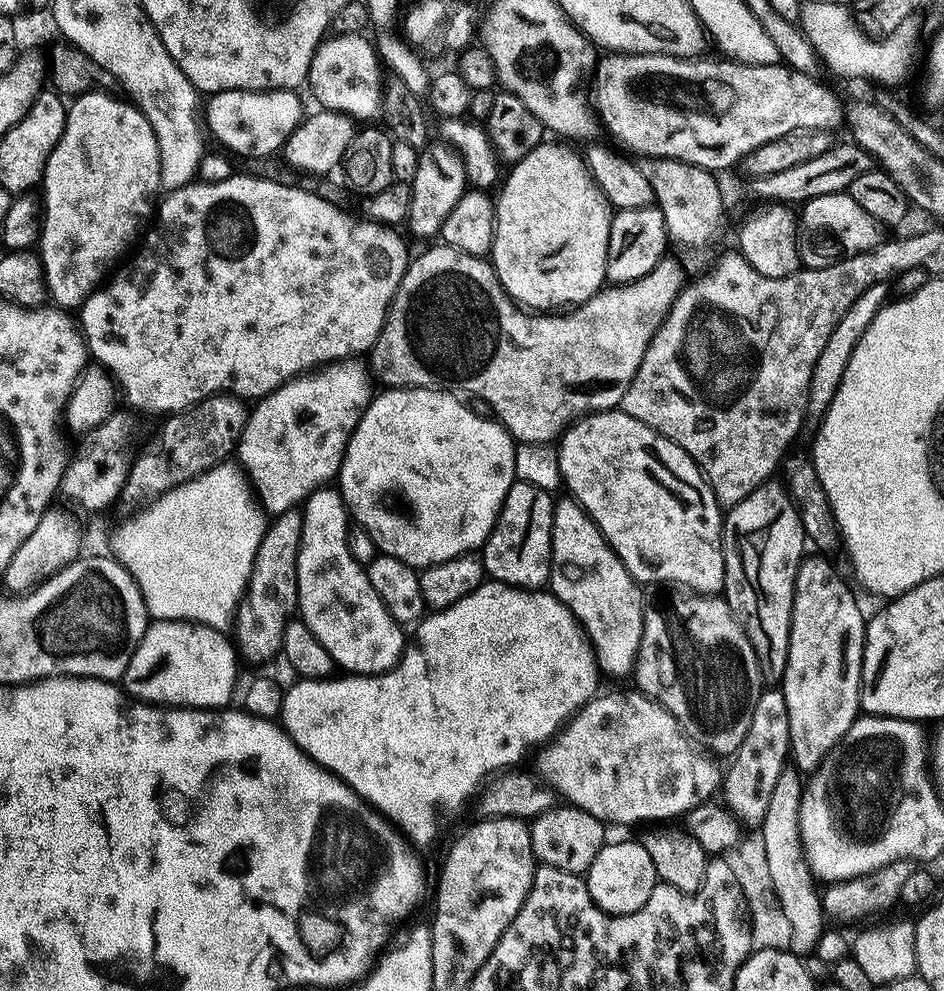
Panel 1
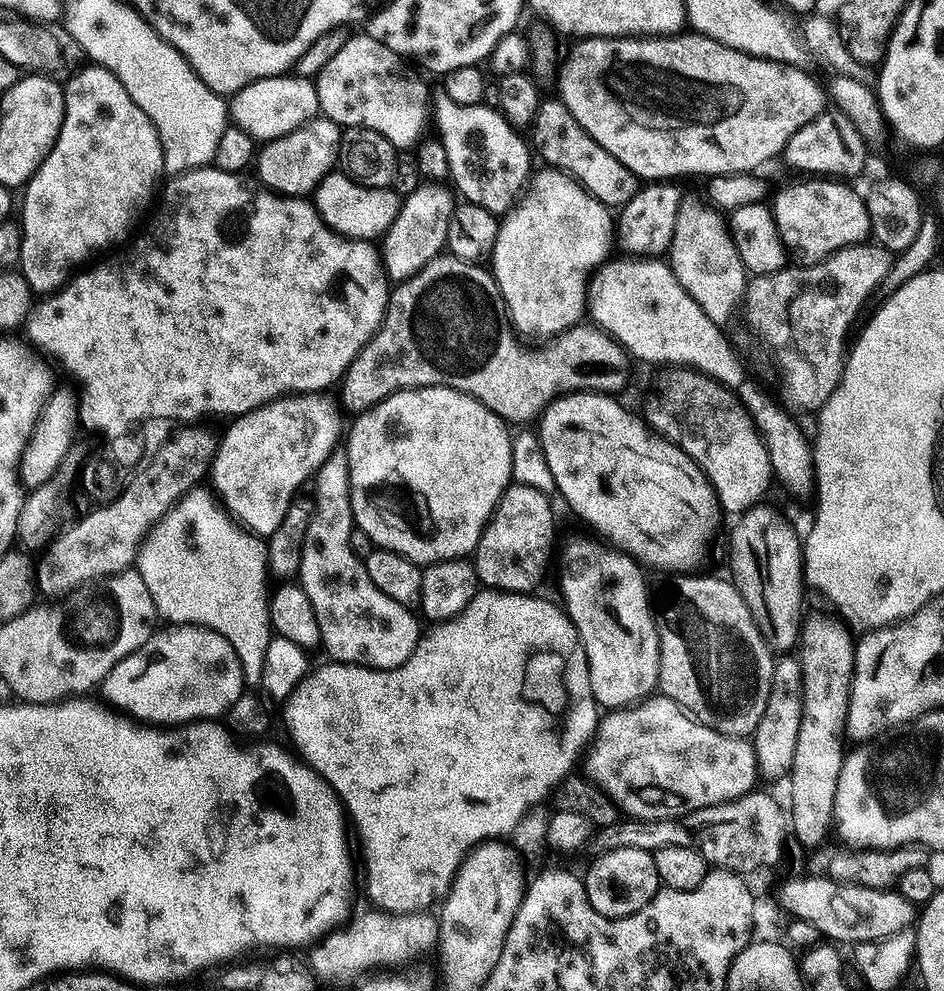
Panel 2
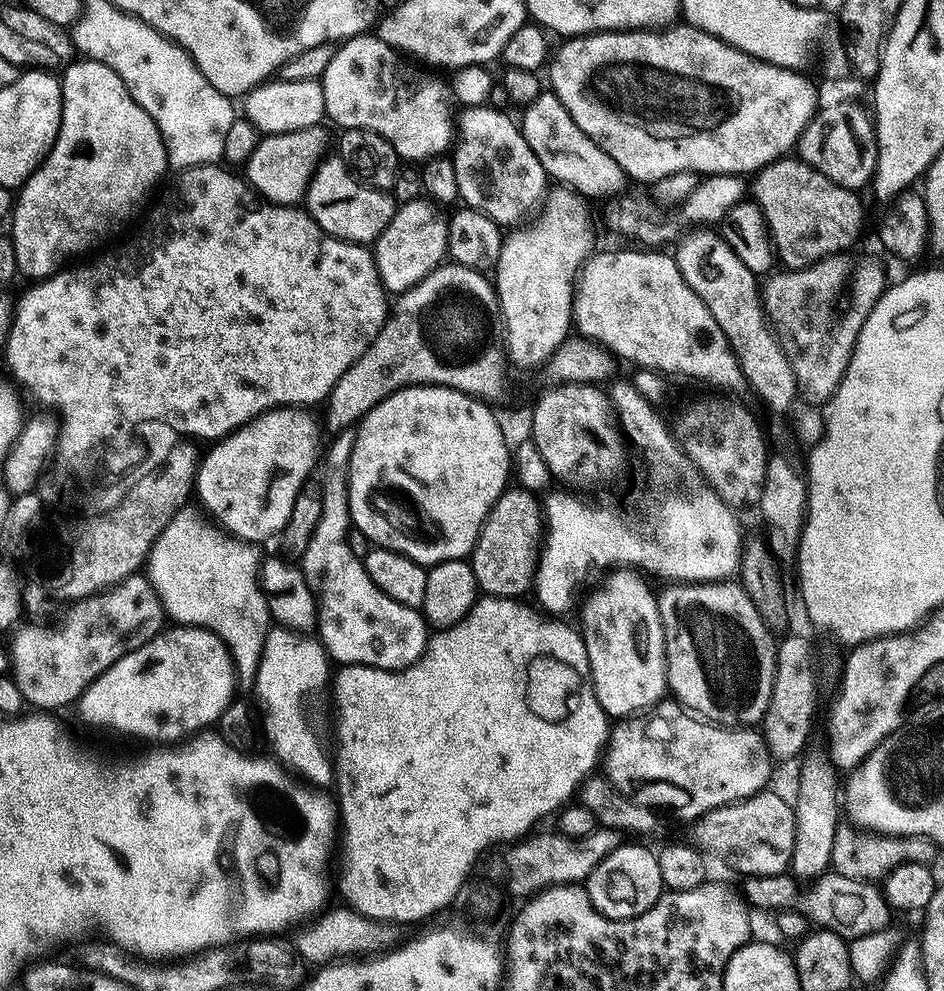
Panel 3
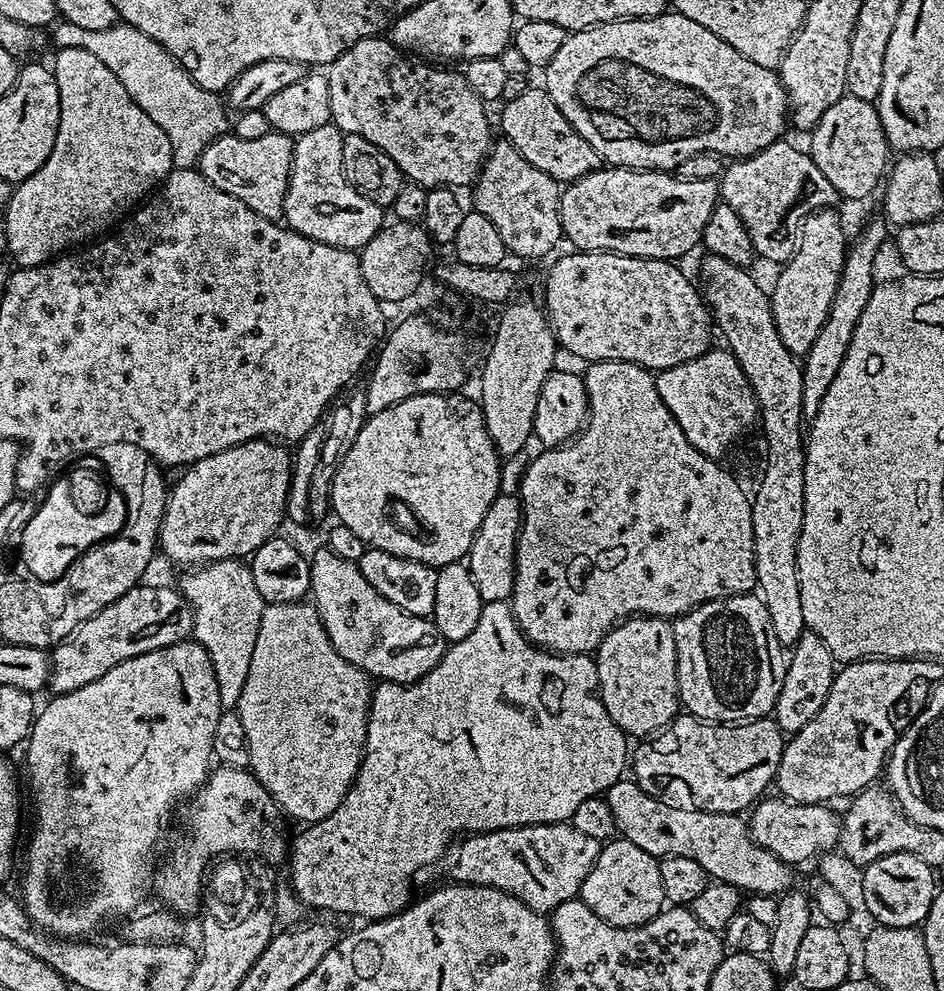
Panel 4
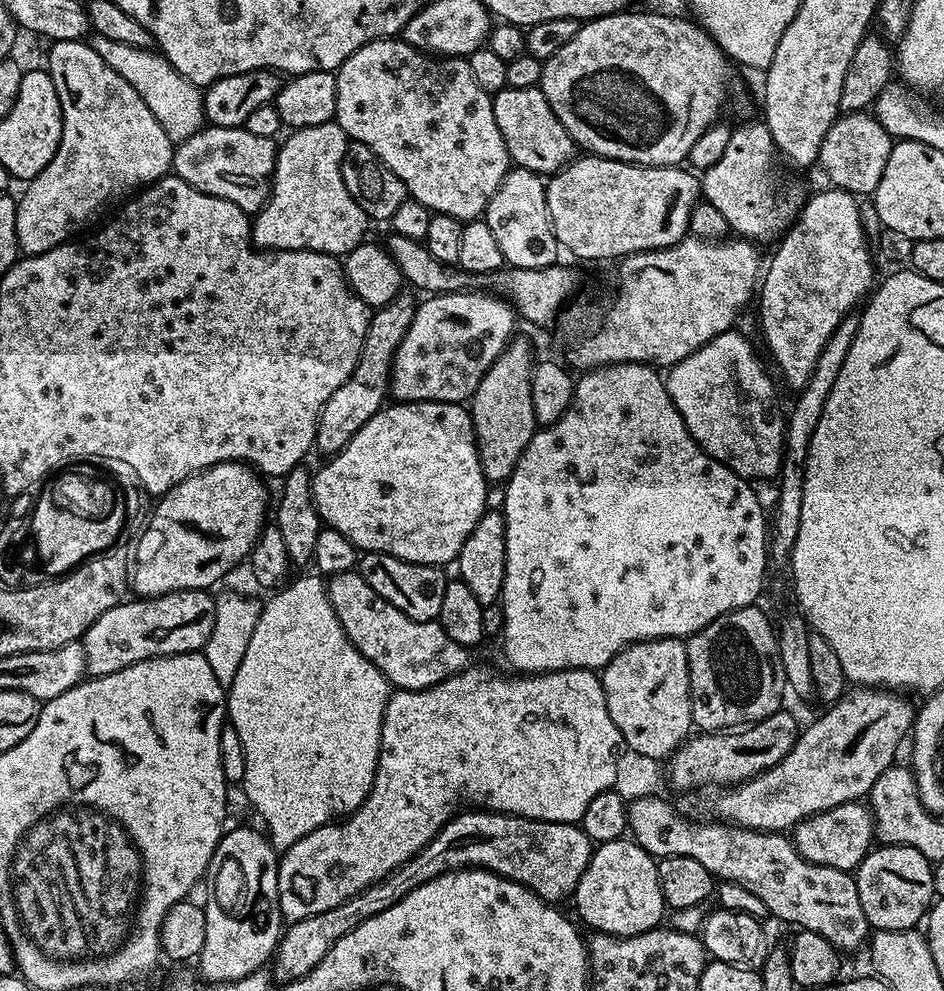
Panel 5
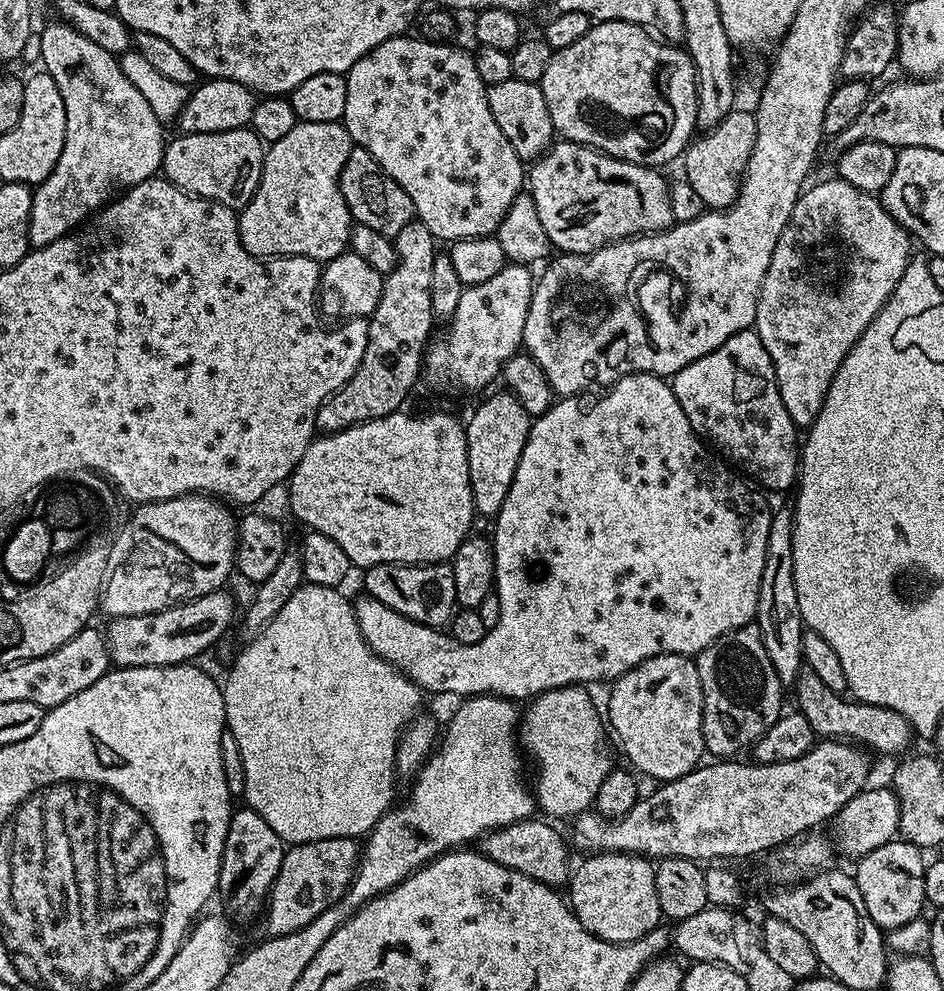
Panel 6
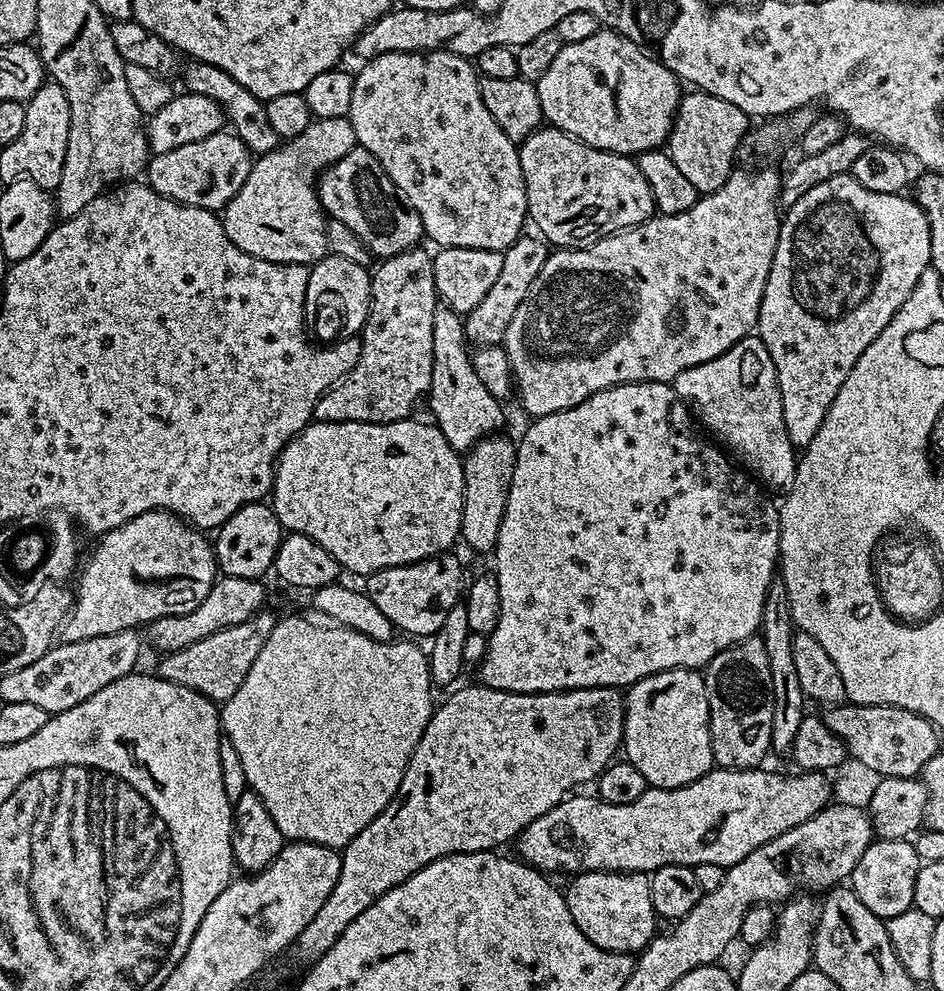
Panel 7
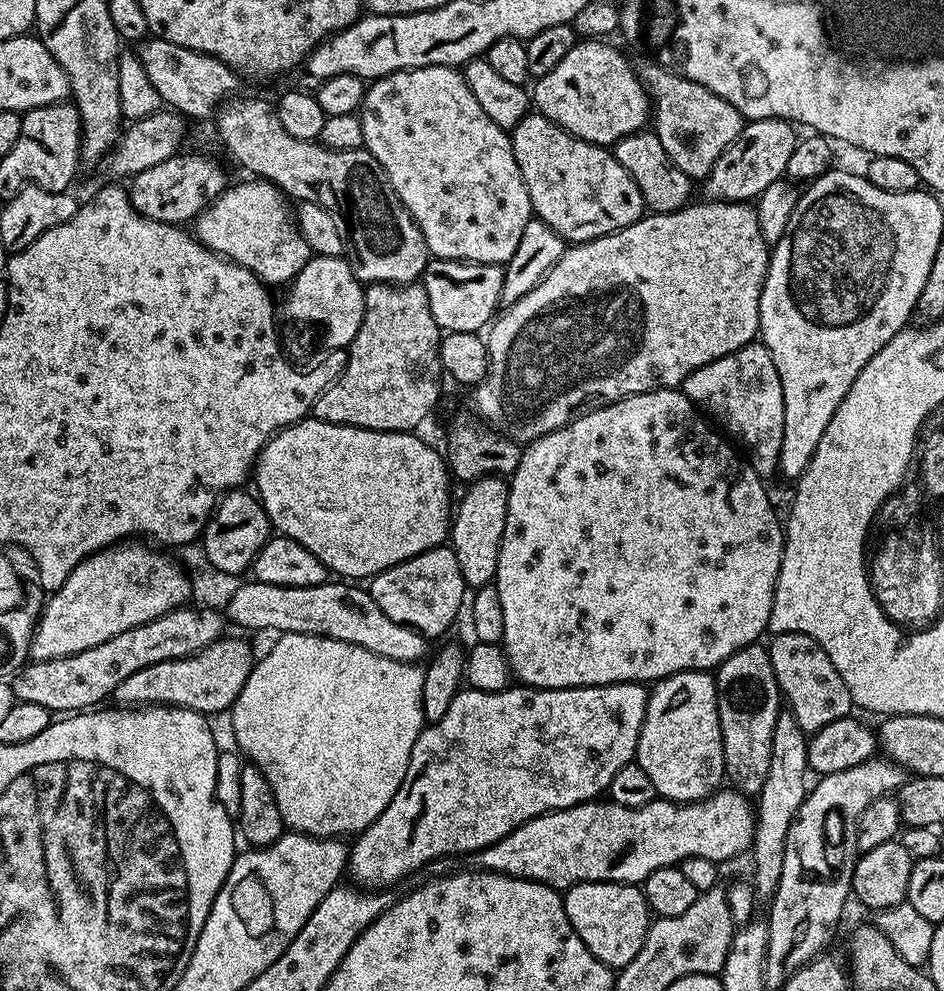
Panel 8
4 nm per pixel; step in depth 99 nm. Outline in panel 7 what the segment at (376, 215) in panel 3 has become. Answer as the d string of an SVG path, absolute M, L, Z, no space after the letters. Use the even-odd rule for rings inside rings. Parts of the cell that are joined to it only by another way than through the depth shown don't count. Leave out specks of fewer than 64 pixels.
M347 116L342 118L313 119L302 134L293 140L285 140L273 152L257 155L252 161L250 178L242 182L242 190L222 209L222 219L226 238L246 254L262 258L275 264L317 264L320 259L329 255L328 220L320 204L318 177L325 168L338 162L352 148L357 147L354 126Z

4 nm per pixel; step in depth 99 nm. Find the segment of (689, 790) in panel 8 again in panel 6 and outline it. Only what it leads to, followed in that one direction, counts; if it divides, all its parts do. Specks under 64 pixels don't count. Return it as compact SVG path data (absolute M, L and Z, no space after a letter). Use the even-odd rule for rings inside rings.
M658 654L654 658L646 658L646 662L634 666L626 674L611 681L610 688L612 688L612 693L608 696L606 720L611 731L612 728L616 731L616 736L620 739L625 754L628 755L629 762L627 763L637 773L645 772L646 775L653 776L656 782L667 782L682 778L701 767L706 756L702 730L704 699L702 698L702 682L698 678L698 670L693 657Z

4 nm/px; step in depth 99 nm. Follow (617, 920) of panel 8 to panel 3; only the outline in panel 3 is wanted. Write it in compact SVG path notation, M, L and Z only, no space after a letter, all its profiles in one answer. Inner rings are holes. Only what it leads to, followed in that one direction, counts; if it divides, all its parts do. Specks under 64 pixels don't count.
M621 843L620 847L615 848L610 854L606 854L606 858L602 858L602 862L598 862L598 866L594 866L594 870L586 881L590 902L596 907L596 911L604 916L609 916L612 920L633 920L634 917L641 916L643 912L650 910L650 906L654 906L654 902L658 902L658 898L665 891L662 874L658 870L657 853L643 848L640 845L643 843L632 843L636 844Z

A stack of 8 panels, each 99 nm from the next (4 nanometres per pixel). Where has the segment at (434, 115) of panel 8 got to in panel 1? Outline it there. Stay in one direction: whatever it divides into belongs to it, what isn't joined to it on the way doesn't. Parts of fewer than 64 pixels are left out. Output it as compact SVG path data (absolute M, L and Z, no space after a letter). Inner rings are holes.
M339 34L331 40L325 39L316 47L316 53L312 59L312 65L308 71L306 88L312 91L312 96L317 100L321 109L343 114L345 117L353 116L360 122L368 122L371 116L379 117L381 115L381 97L382 97L382 63L375 50L373 41L366 38L364 34Z

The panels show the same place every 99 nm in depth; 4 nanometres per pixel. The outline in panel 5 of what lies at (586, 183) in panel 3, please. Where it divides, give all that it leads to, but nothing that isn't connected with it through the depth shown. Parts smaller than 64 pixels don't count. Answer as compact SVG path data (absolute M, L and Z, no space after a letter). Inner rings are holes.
M506 87L492 96L492 109L494 110L494 122L498 122L498 130L502 134L502 142L506 142L508 159L515 167L541 174L555 174L561 168L571 164L577 155L576 141L568 133L566 126L562 126L558 114L554 114L550 102L546 102L544 93L540 91L539 87L526 89Z

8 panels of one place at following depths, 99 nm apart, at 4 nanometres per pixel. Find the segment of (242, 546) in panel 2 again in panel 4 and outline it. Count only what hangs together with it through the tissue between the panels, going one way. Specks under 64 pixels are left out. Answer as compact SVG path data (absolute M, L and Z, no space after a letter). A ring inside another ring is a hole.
M243 559L215 560L213 564L197 567L184 580L182 595L194 613L194 639L210 654L214 666L214 678L218 682L218 698L221 709L235 709L238 698L242 698L242 686L246 686L246 674L250 674L250 657L254 655L254 642L262 626L262 614L266 601L254 586L254 574Z

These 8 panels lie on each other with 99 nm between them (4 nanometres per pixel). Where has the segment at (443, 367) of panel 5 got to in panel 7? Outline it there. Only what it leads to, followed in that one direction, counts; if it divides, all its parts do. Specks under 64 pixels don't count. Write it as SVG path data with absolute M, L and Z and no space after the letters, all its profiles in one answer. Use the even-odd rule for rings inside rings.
M521 234L506 251L504 251L504 261L502 271L498 274L498 279L494 281L494 286L490 286L490 294L474 306L472 312L467 313L464 321L464 334L469 341L476 346L496 346L501 343L510 326L510 318L522 306L530 286L534 286L534 278L542 270L546 258L550 255L550 248L539 235Z

